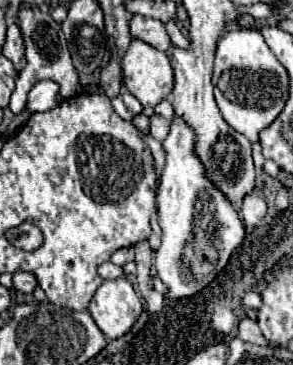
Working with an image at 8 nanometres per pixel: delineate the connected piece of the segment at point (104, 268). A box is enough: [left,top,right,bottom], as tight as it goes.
[98,263,126,279]

